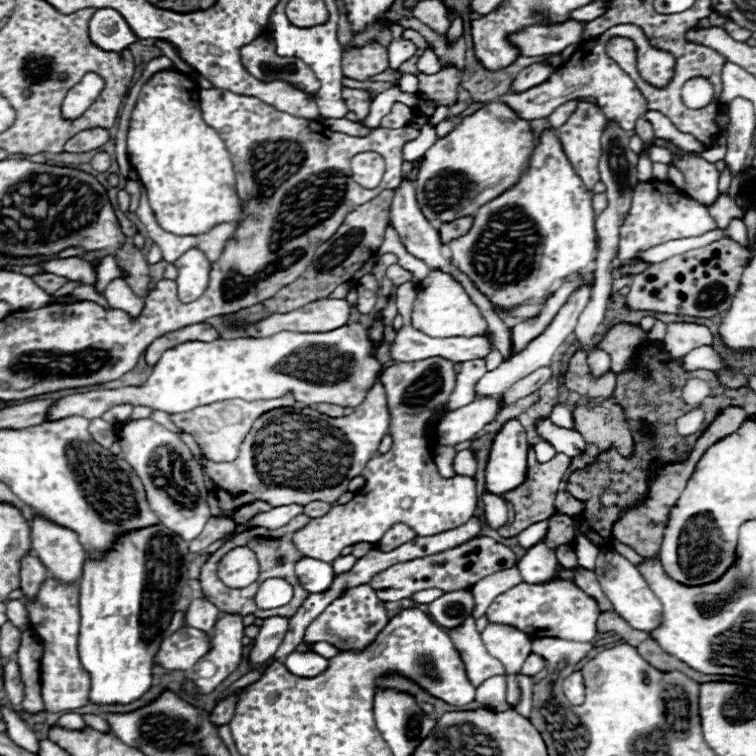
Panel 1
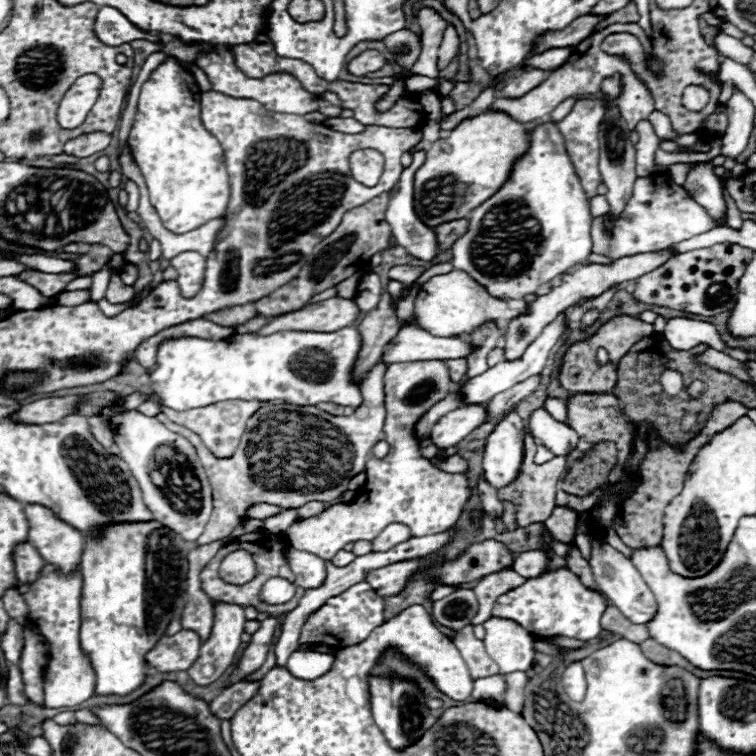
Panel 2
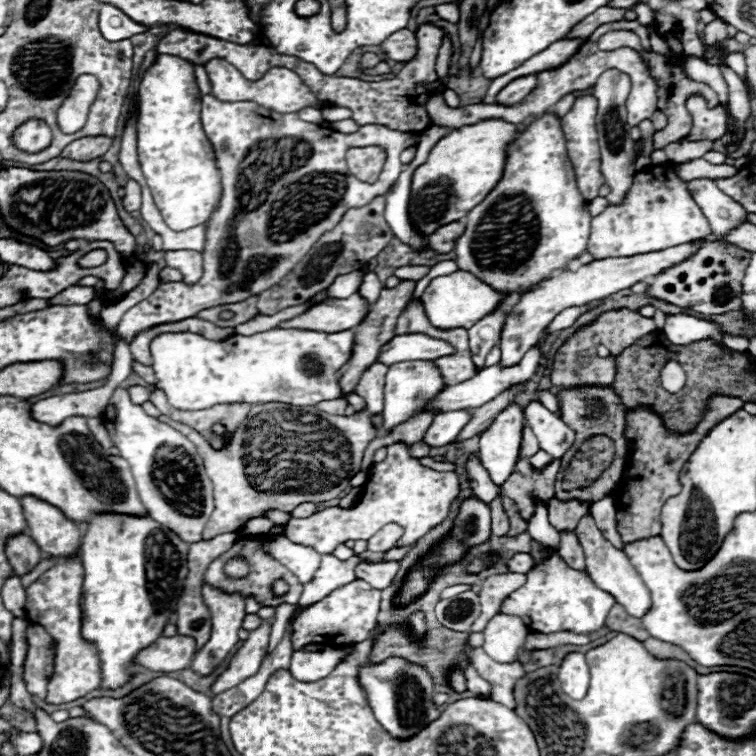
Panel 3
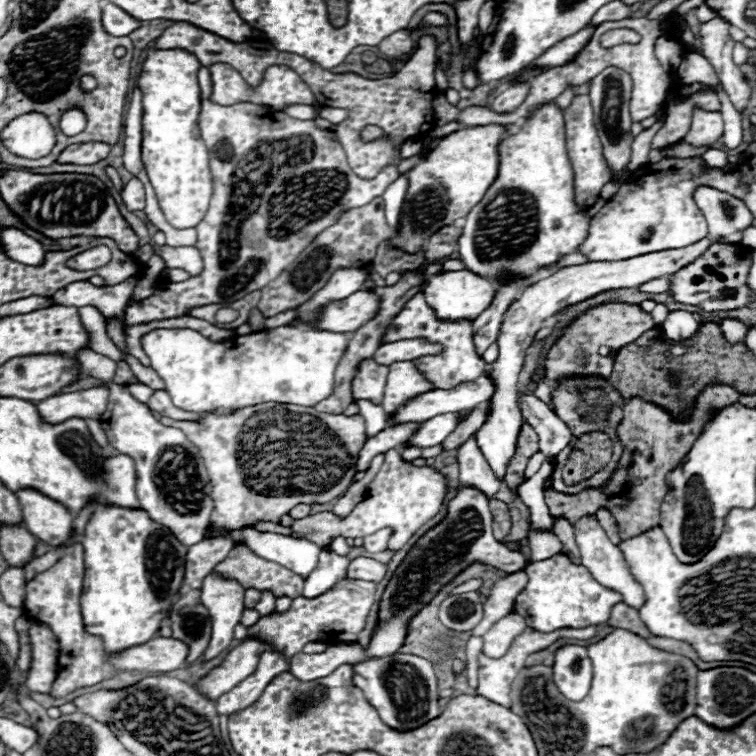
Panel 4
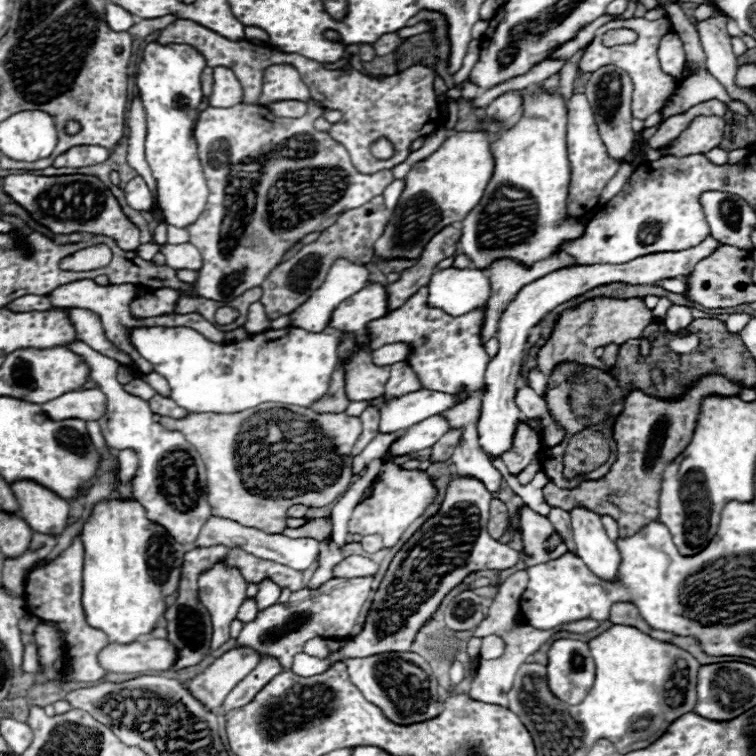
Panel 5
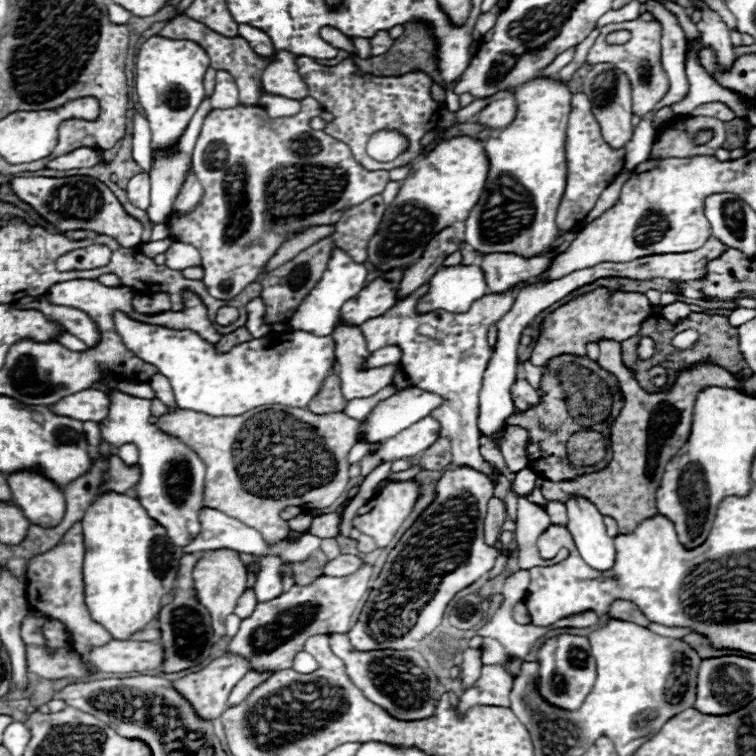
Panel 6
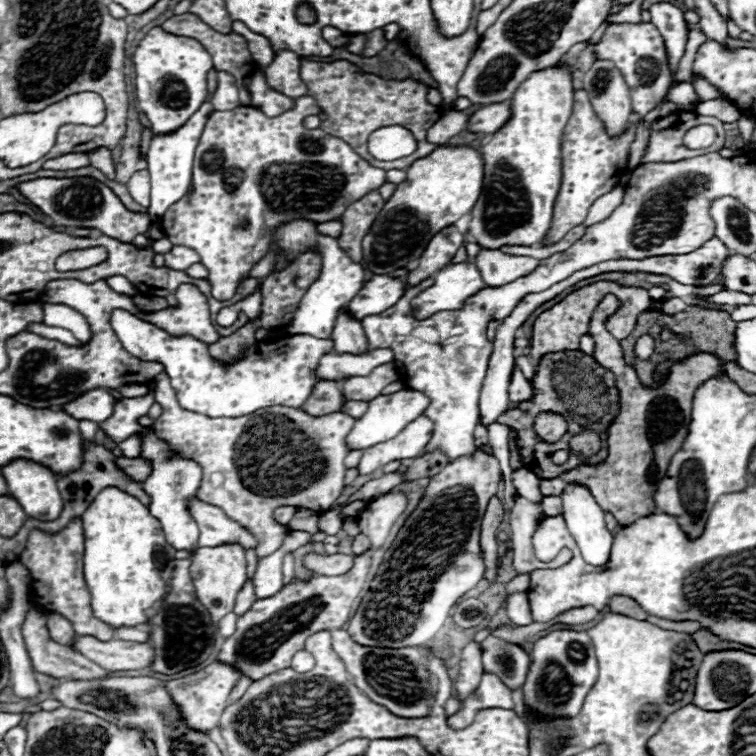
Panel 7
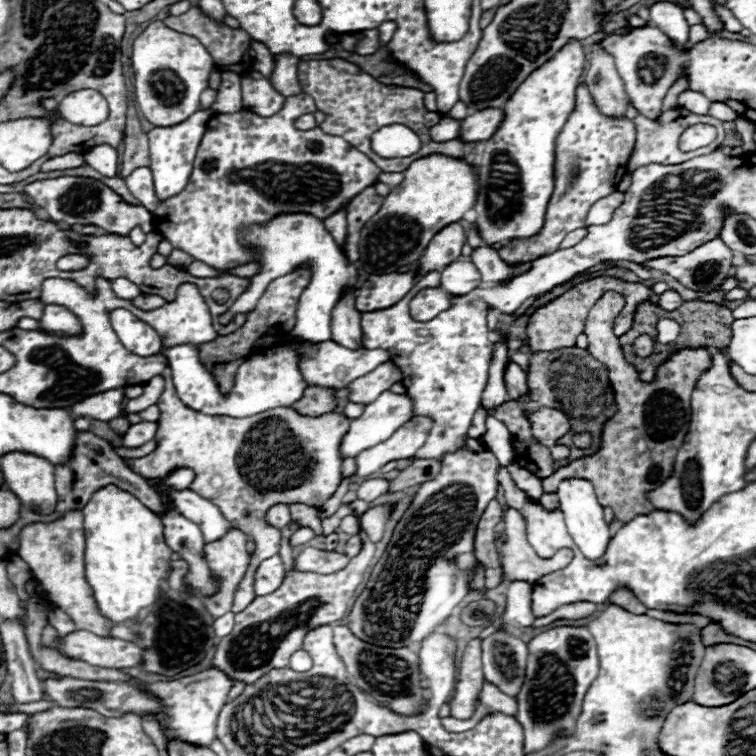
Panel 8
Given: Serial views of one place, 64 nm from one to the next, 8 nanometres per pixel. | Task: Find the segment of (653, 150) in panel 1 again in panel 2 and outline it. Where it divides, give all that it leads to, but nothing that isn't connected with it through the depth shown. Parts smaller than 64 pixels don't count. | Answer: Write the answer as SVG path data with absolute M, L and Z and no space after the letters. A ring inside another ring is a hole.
M658 148L654 154L654 162L662 166L670 166L680 162L694 162L694 158L692 158L692 152L664 152Z

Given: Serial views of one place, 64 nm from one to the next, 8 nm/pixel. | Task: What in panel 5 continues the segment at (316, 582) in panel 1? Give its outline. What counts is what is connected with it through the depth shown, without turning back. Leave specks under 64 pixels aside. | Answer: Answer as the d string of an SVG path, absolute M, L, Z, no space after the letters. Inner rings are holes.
M210 516L208 522L204 524L198 540L192 544L192 546L214 546L214 544L226 544L230 548L244 548L246 552L258 556L258 558L264 558L264 560L272 560L272 562L278 562L278 564L284 564L288 568L294 568L298 572L304 572L308 570L316 558L318 558L318 548L320 548L320 542L314 540L314 538L288 538L288 536L282 536L282 534L264 534L256 528L248 528L248 526L242 526L238 522L232 522L232 520L224 520L224 518L214 518Z

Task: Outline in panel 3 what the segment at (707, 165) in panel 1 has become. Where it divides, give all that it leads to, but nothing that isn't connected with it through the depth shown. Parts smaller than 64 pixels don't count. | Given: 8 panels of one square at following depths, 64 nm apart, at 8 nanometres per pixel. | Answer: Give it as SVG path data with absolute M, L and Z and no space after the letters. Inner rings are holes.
M712 178L690 180L688 190L696 204L702 208L704 216L708 218L714 234L732 230L746 220L746 210L730 196L726 196L720 188L716 188L716 180Z

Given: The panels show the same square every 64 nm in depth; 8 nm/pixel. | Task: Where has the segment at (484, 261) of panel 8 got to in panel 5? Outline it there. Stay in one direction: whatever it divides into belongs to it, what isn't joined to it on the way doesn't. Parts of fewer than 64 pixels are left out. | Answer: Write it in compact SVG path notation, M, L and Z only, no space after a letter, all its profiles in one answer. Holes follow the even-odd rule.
M560 251L558 254L554 254L552 258L548 258L548 260L536 262L536 264L530 266L530 268L526 268L526 266L514 262L514 260L498 260L496 264L492 264L492 268L490 268L492 294L490 294L490 302L488 302L488 312L484 312L484 322L482 322L482 326L480 326L482 344L486 344L490 338L496 336L496 332L498 332L498 322L500 322L500 316L502 316L504 308L516 298L516 294L520 292L522 286L526 286L526 284L530 284L530 282L534 282L534 280L538 280L538 278L542 278L542 276L554 272L554 270L560 270L560 268L567 267L575 262L575 258L569 256L564 251Z

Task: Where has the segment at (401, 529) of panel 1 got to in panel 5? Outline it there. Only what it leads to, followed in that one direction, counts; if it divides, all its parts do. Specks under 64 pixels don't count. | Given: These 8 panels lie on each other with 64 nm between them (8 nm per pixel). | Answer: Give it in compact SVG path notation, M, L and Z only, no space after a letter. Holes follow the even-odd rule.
M374 534L374 536L364 536L360 544L362 544L362 548L364 548L366 552L370 552L370 554L374 554L374 552L378 552L378 550L384 548L382 538L378 538L378 534Z

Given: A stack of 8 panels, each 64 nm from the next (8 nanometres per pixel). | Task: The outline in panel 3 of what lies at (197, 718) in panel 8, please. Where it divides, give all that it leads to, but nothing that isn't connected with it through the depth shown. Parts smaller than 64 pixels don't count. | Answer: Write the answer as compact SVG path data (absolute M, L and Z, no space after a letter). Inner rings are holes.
M264 620L260 628L250 632L248 640L244 640L242 648L232 656L228 668L212 684L214 694L220 694L232 686L238 686L242 680L250 678L252 674L256 674L260 670L260 664L266 656L270 630L272 630L272 622Z

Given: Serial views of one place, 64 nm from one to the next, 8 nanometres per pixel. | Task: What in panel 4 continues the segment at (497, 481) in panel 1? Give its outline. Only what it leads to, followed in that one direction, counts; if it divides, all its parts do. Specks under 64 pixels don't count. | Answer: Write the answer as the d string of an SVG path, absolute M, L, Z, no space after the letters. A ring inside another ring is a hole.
M702 238L700 242L692 246L684 246L680 250L662 250L662 252L652 252L652 254L642 254L640 258L630 258L630 260L620 260L620 262L586 262L580 266L566 266L560 268L556 274L538 280L536 284L524 288L522 296L512 302L508 308L502 330L498 334L498 346L500 346L500 356L492 364L492 380L496 384L496 392L490 400L492 404L492 414L486 420L486 424L478 430L476 434L476 444L482 450L486 462L492 466L492 472L496 478L504 478L508 472L508 464L512 456L516 454L516 444L518 444L518 434L522 428L522 412L518 406L518 392L516 392L516 382L518 382L518 372L524 364L526 350L532 346L536 332L540 330L540 324L560 312L566 306L584 302L588 298L594 298L600 292L610 292L610 290L620 290L620 288L636 288L652 278L668 276L678 272L680 268L688 266L694 262L702 252L708 250L712 244L710 238Z

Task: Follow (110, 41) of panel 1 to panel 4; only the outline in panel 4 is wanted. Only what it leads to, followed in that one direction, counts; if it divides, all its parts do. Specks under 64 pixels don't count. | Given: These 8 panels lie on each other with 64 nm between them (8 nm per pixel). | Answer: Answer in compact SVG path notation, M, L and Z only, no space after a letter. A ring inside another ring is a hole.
M106 4L102 8L102 26L110 36L128 36L130 32L138 30L142 22L132 18L130 14L124 14L124 10L120 10L118 6Z

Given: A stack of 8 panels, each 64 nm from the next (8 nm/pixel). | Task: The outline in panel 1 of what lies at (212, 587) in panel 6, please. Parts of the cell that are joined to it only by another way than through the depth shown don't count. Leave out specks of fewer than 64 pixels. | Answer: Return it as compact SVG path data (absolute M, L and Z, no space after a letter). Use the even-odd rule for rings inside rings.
M222 616L214 630L212 630L212 652L206 654L204 658L200 658L200 662L196 662L196 666L192 668L190 678L196 682L198 690L202 694L212 692L220 682L224 682L242 662L242 638L244 638L244 626L242 626L242 618L240 616ZM202 664L214 664L216 672L210 678L202 678L200 666Z

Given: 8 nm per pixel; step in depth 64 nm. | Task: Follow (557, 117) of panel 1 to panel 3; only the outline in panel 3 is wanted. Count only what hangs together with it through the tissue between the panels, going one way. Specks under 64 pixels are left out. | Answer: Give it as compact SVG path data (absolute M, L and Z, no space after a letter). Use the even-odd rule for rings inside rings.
M568 94L562 102L558 102L554 108L552 108L552 112L558 116L558 118L562 118L564 114L568 114L570 112L570 108L572 108L572 104L574 104L574 94Z

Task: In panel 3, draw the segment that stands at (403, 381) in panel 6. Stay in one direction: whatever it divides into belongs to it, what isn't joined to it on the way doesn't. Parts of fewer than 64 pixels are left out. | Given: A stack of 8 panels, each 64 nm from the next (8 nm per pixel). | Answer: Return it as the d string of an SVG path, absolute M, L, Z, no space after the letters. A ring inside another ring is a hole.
M398 362L388 368L386 388L384 388L384 412L382 412L382 430L390 432L394 426L408 422L408 418L416 416L424 410L424 406L444 390L444 380L434 362Z

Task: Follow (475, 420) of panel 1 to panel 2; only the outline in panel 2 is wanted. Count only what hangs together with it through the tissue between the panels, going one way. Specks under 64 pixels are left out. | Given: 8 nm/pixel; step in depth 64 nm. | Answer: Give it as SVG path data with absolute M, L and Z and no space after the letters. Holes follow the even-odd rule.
M484 404L480 406L462 406L458 410L448 412L442 416L436 426L432 426L430 432L430 442L436 444L438 448L450 448L464 440L470 432L480 428L486 422L486 408Z

